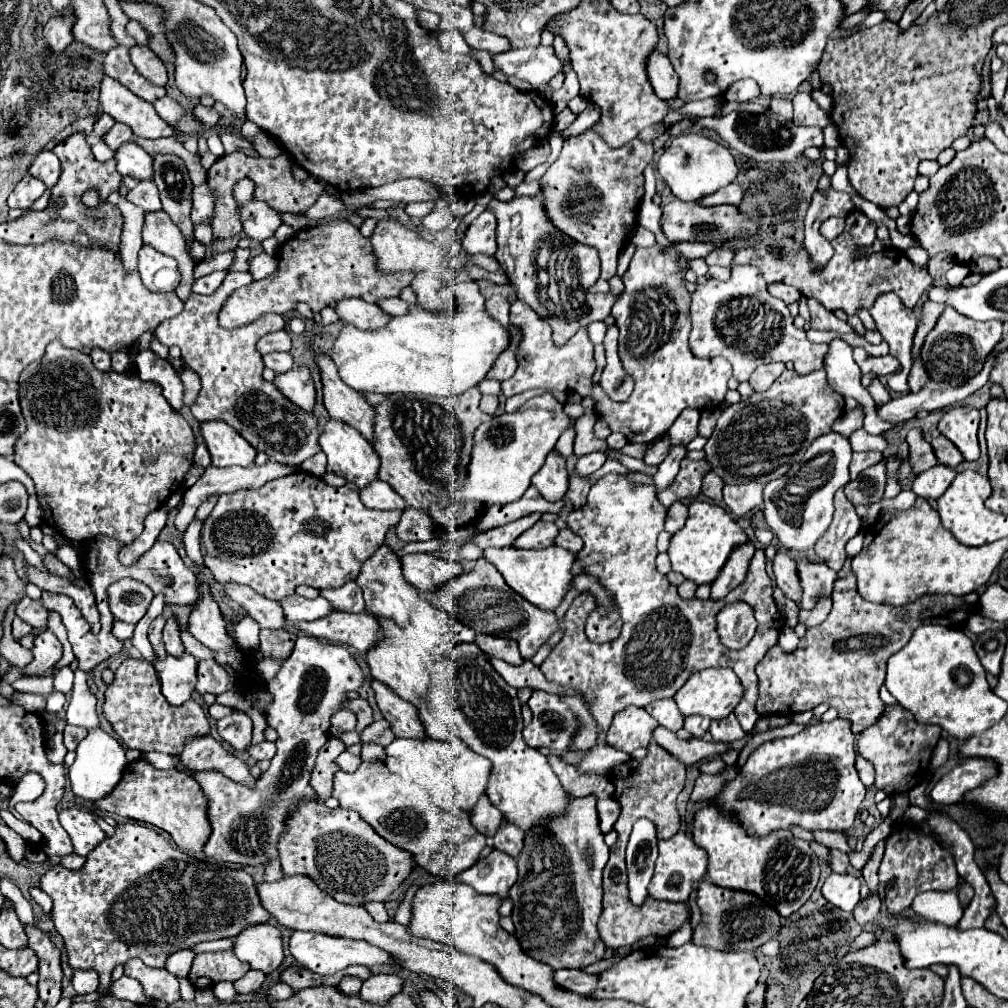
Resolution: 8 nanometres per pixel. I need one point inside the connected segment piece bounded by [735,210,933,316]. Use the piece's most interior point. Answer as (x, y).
(846, 283)

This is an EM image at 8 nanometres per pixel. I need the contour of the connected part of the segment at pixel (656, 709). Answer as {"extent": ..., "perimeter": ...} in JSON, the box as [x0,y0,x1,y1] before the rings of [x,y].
{"extent":[645,698,683,730],"perimeter":[[[667,698],[667,700],[655,700],[653,704],[647,704],[645,708],[661,726],[665,726],[667,730],[681,730],[683,728],[683,714],[679,712],[677,704],[673,698]]]}

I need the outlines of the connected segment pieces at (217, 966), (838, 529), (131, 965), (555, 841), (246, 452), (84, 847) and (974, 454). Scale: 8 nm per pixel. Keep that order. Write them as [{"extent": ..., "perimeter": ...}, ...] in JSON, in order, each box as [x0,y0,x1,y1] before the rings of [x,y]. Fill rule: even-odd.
[{"extent":[189,950,247,990],"perimeter":[[[231,950],[225,952],[205,952],[197,954],[193,960],[193,968],[189,972],[189,982],[203,990],[213,988],[217,982],[235,982],[247,972],[247,964],[243,964]]]},{"extent":[815,490,861,570],"perimeter":[[[843,490],[835,494],[835,514],[833,514],[833,524],[829,526],[829,532],[825,532],[817,544],[815,552],[825,560],[829,568],[841,570],[847,550],[845,544],[859,532],[861,528],[861,518],[855,512],[855,506],[845,498]]]},{"extent":[125,960,181,1004],"perimeter":[[[129,960],[125,964],[125,976],[139,980],[145,994],[153,1000],[171,1004],[181,998],[177,976],[169,974],[165,968],[149,968],[141,960]]]},{"extent":[511,796,609,968],"perimeter":[[[595,796],[571,798],[567,812],[545,826],[533,828],[525,836],[525,848],[517,858],[519,884],[511,888],[515,936],[531,958],[551,968],[585,968],[603,960],[605,944],[597,932],[597,920],[603,910],[601,876],[607,864],[609,848],[603,842],[599,820],[595,816]],[[539,832],[551,832],[541,836]]]},{"extent":[201,420,257,468],"perimeter":[[[219,420],[201,424],[201,432],[205,438],[205,444],[211,452],[213,466],[217,468],[229,468],[229,466],[251,466],[257,450],[243,438],[239,432],[235,432],[229,424],[223,424]]]},{"extent":[59,808,105,856],"perimeter":[[[63,808],[59,812],[59,822],[71,836],[75,852],[79,856],[87,856],[95,848],[95,844],[105,838],[105,833],[97,824],[97,818],[99,814],[85,812],[79,808]]]},{"extent":[939,406,979,460],"perimeter":[[[971,406],[949,408],[939,420],[939,432],[959,448],[965,460],[979,460],[977,428],[979,412]]]}]

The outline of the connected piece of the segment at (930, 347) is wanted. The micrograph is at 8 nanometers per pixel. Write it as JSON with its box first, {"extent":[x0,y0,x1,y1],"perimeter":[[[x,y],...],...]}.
{"extent":[921,308,1003,384],"perimeter":[[[945,308],[943,314],[939,316],[935,328],[927,334],[927,338],[923,342],[921,358],[923,358],[923,364],[925,364],[931,380],[963,384],[963,380],[969,380],[971,376],[975,376],[975,372],[979,372],[979,368],[983,368],[985,358],[991,354],[991,350],[995,348],[995,344],[999,344],[1001,338],[1003,338],[1001,322],[997,322],[997,320],[975,322],[971,318],[961,316],[953,308]]]}

